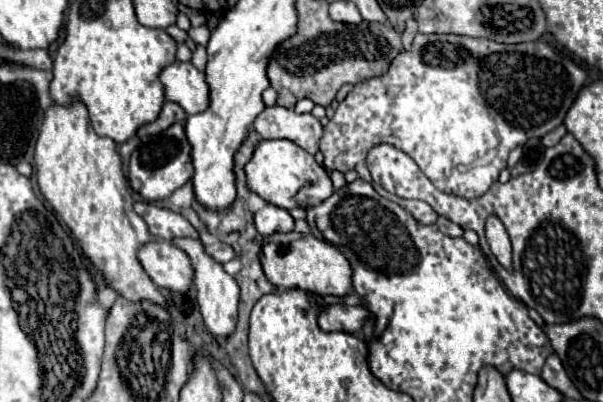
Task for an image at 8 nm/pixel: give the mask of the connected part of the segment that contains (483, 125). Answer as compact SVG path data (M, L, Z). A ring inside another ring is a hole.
M417 33L411 49L403 49L391 61L387 73L357 83L339 103L335 115L323 129L323 165L327 171L337 169L341 173L355 169L359 177L367 179L380 196L395 202L397 196L375 183L365 165L369 149L379 143L391 143L409 153L409 157L415 159L415 163L439 191L459 195L463 199L477 199L487 193L487 189L497 181L499 171L507 167L507 155L513 147L527 143L531 137L543 137L563 123L563 117L577 97L577 91L585 85L585 79L587 75L581 67L577 67L569 57L561 57L545 41L501 45L489 39ZM387 87L397 87L397 93L389 95Z

